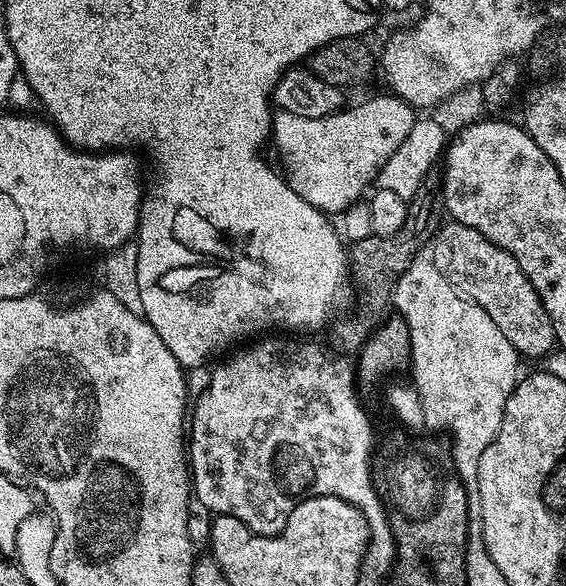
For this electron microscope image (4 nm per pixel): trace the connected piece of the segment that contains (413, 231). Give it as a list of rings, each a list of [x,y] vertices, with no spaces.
[[[435,166],[428,170],[428,174],[424,174],[416,194],[408,202],[404,226],[400,226],[396,234],[387,236],[371,234],[368,238],[360,238],[349,245],[348,276],[352,284],[354,280],[355,286],[358,287],[358,309],[351,316],[338,321],[335,319],[329,325],[328,333],[330,332],[330,340],[334,343],[331,344],[333,351],[339,354],[358,353],[362,343],[382,323],[391,307],[396,282],[399,282],[401,275],[408,270],[414,256],[423,251],[435,235],[434,200],[436,204],[436,194],[441,193],[441,190],[442,170],[441,167]]]

